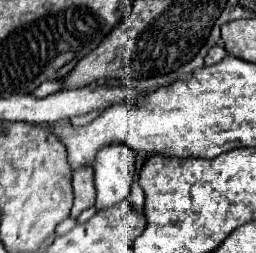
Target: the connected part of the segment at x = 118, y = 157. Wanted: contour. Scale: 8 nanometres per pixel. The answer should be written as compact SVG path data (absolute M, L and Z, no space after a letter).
M112 144L112 148L102 148L94 164L94 182L96 182L96 210L106 210L114 204L124 202L134 182L134 152L128 152L124 144Z

